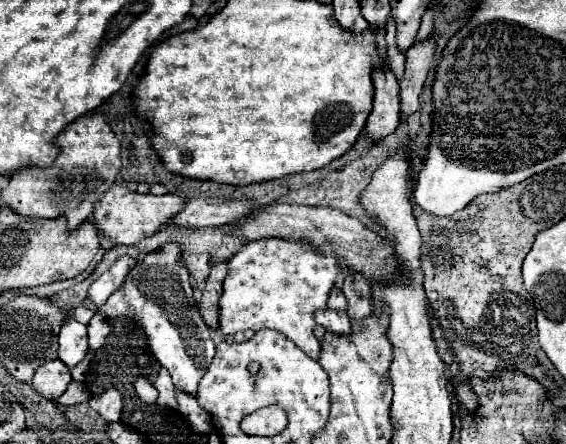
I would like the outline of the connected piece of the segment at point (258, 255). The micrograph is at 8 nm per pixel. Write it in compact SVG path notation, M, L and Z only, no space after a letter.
M279 239L249 241L229 259L229 273L223 281L223 297L219 301L219 327L223 335L247 329L277 329L311 359L317 359L321 343L313 333L317 327L315 309L327 309L327 299L339 273L341 267L337 261L321 253L311 253L311 249L303 249L301 245Z

